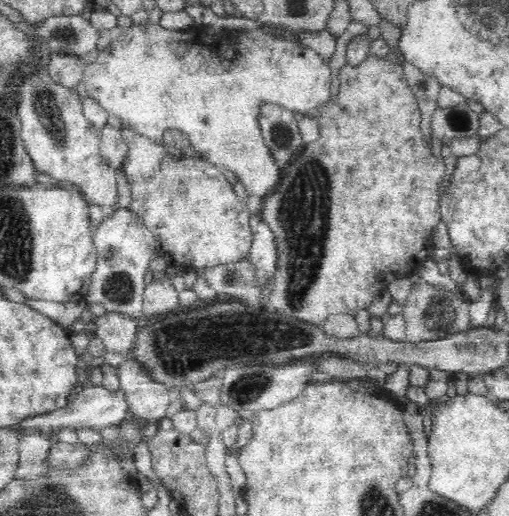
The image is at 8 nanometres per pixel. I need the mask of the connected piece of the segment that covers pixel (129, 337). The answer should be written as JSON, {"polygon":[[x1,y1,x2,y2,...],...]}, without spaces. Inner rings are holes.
{"polygon":[[105,311,94,322,95,334,103,340,106,350,125,356,131,352,139,330,138,321,117,312]]}

